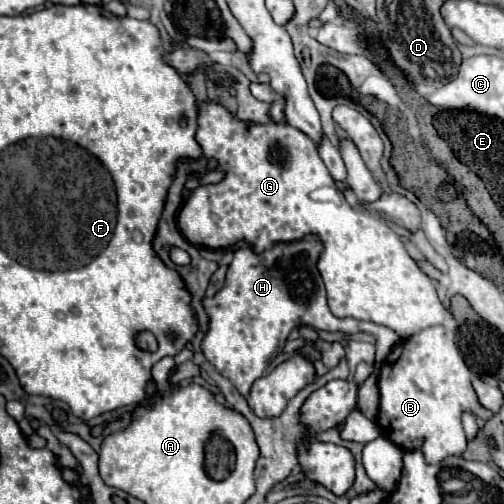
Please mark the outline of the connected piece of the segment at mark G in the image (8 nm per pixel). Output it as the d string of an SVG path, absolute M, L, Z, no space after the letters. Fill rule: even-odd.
M204 103L198 111L196 141L202 145L204 157L214 157L220 163L226 177L216 185L198 187L182 205L178 213L178 227L192 245L226 249L244 239L254 245L256 253L260 253L270 249L276 241L294 241L304 237L304 233L316 233L324 241L324 257L320 257L318 269L326 283L330 311L336 317L374 321L390 327L402 339L408 339L422 329L442 325L444 319L452 317L452 313L438 299L434 283L410 257L396 231L374 215L350 209L342 192L331 186L334 179L320 161L316 145L308 135L290 125L246 125L232 117L222 105ZM272 149L284 149L286 159L272 161Z

